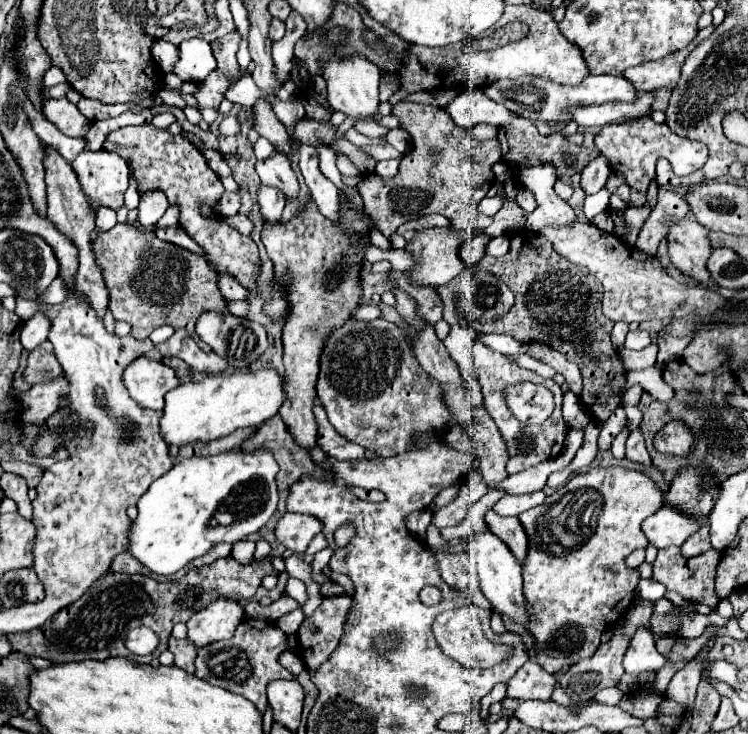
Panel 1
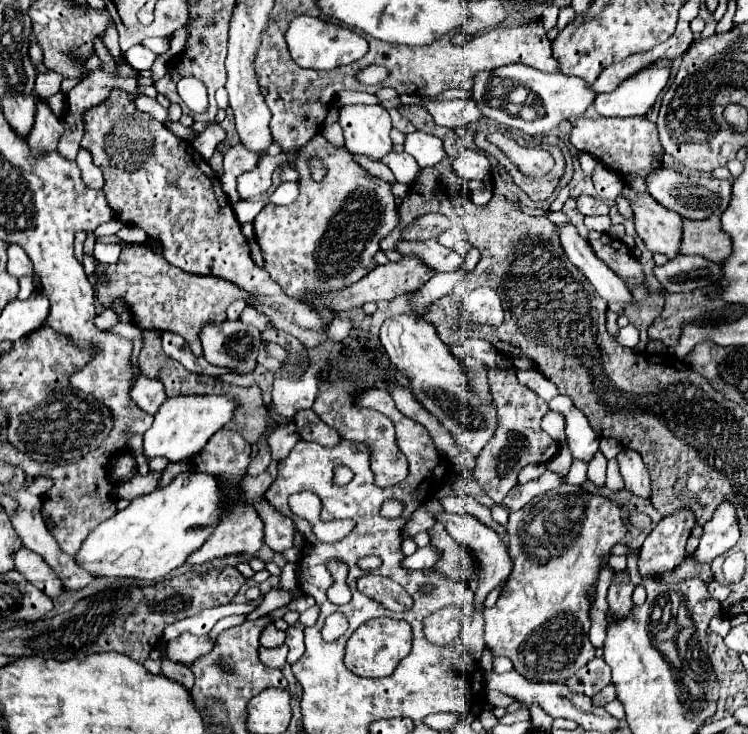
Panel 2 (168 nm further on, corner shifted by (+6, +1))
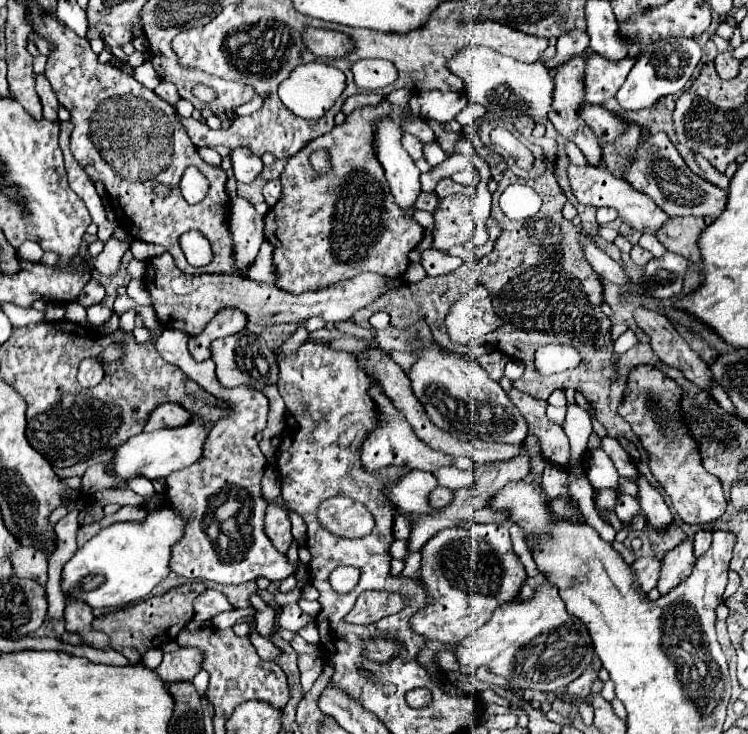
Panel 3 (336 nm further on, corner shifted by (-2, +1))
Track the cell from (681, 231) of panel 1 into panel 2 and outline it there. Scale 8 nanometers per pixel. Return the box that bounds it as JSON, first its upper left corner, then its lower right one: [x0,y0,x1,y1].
[620,186,682,258]

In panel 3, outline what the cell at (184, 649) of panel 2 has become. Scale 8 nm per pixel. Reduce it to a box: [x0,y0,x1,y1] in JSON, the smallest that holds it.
[156,646,204,682]

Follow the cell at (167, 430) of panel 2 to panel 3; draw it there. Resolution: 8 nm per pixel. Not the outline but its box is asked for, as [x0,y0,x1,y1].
[110,414,210,480]

